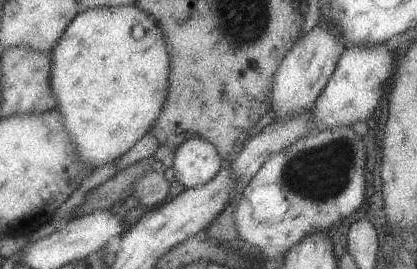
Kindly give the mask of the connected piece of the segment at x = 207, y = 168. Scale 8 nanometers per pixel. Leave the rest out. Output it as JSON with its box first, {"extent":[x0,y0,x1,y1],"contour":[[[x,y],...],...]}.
{"extent":[175,138,223,189],"contour":[[[202,138],[190,139],[175,150],[176,181],[186,189],[207,184],[218,176],[223,165],[216,148]]]}

